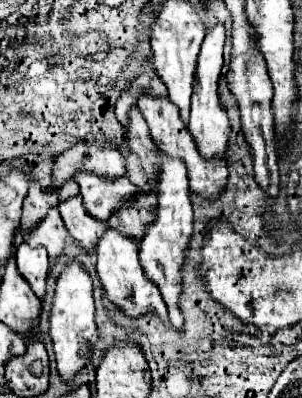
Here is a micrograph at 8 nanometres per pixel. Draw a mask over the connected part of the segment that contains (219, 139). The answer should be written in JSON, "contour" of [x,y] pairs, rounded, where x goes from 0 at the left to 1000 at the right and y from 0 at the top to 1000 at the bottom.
{"contour":[[[715,63],[675,98],[669,128],[656,143],[656,178],[642,204],[642,234],[636,234],[636,279],[629,279],[629,334],[642,344],[642,359],[675,399],[735,399],[748,405],[748,374],[755,374],[755,344],[762,344],[762,314],[748,279],[728,269],[722,254],[722,198],[735,173],[735,118],[742,118],[742,63]]]}

